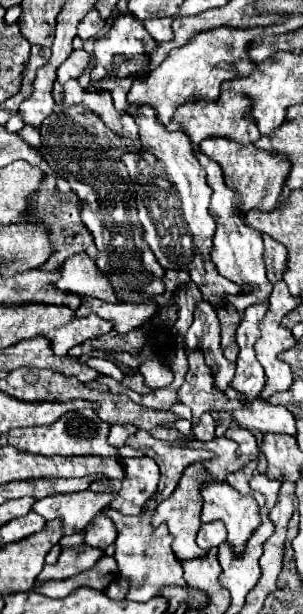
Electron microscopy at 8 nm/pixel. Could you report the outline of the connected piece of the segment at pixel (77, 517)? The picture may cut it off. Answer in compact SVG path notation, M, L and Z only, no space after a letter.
M72 492L72 494L56 494L46 496L42 500L36 500L32 510L44 520L62 518L63 532L65 536L74 534L78 530L84 530L88 522L106 508L116 498L116 492Z

